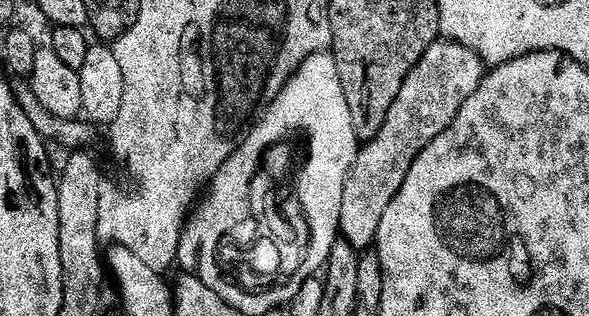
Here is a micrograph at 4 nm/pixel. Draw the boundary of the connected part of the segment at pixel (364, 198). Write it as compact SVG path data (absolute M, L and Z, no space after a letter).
M438 41L424 53L423 59L404 81L403 90L387 113L383 131L360 146L357 161L343 187L343 207L339 211L340 236L358 251L372 250L377 240L379 223L387 207L399 195L415 159L459 115L467 99L478 90L485 74L481 57L457 42Z

